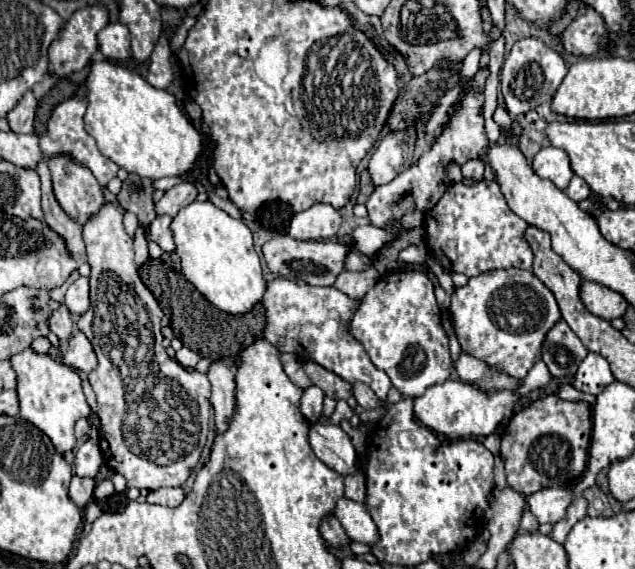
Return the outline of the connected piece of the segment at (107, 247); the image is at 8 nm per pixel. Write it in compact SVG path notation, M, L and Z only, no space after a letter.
M104 202L104 206L88 218L82 226L82 238L86 244L88 264L92 268L90 274L90 308L78 320L78 328L88 336L98 356L98 368L88 374L90 384L96 392L98 416L100 416L100 448L104 452L106 464L126 478L128 488L146 488L158 490L162 486L182 486L194 466L200 460L202 446L208 436L210 424L210 382L206 374L196 370L186 370L176 360L166 354L162 346L160 320L162 310L152 296L152 292L144 286L138 276L138 266L134 262L132 238L126 234L122 226L122 208L112 202Z

